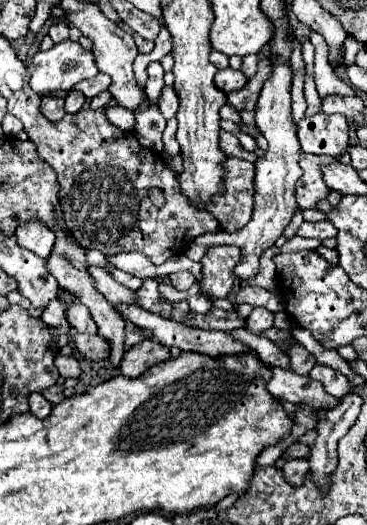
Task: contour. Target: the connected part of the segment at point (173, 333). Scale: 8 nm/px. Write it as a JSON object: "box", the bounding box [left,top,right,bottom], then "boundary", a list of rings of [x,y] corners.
{"box":[115,303,249,357],"boundary":[[[117,303],[115,305],[117,313],[123,315],[123,321],[131,321],[143,329],[149,329],[153,333],[153,339],[157,339],[159,343],[163,343],[165,347],[179,347],[183,351],[197,351],[197,353],[205,353],[209,357],[219,357],[219,355],[229,355],[229,353],[243,353],[243,351],[249,351],[247,345],[243,345],[241,341],[235,341],[233,337],[229,337],[225,331],[203,331],[203,329],[195,329],[191,325],[185,325],[185,323],[177,323],[177,321],[171,321],[171,319],[163,319],[139,305],[127,305],[127,303]]]}

